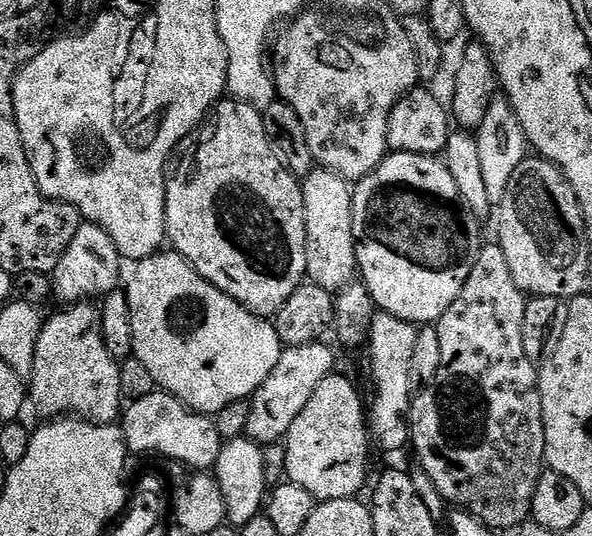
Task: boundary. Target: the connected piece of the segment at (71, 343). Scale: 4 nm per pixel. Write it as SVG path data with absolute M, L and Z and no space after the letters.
M75 302L56 316L48 315L37 338L29 377L29 404L43 418L74 414L91 424L115 424L125 408L120 361L109 354L103 337L103 317L91 302Z

